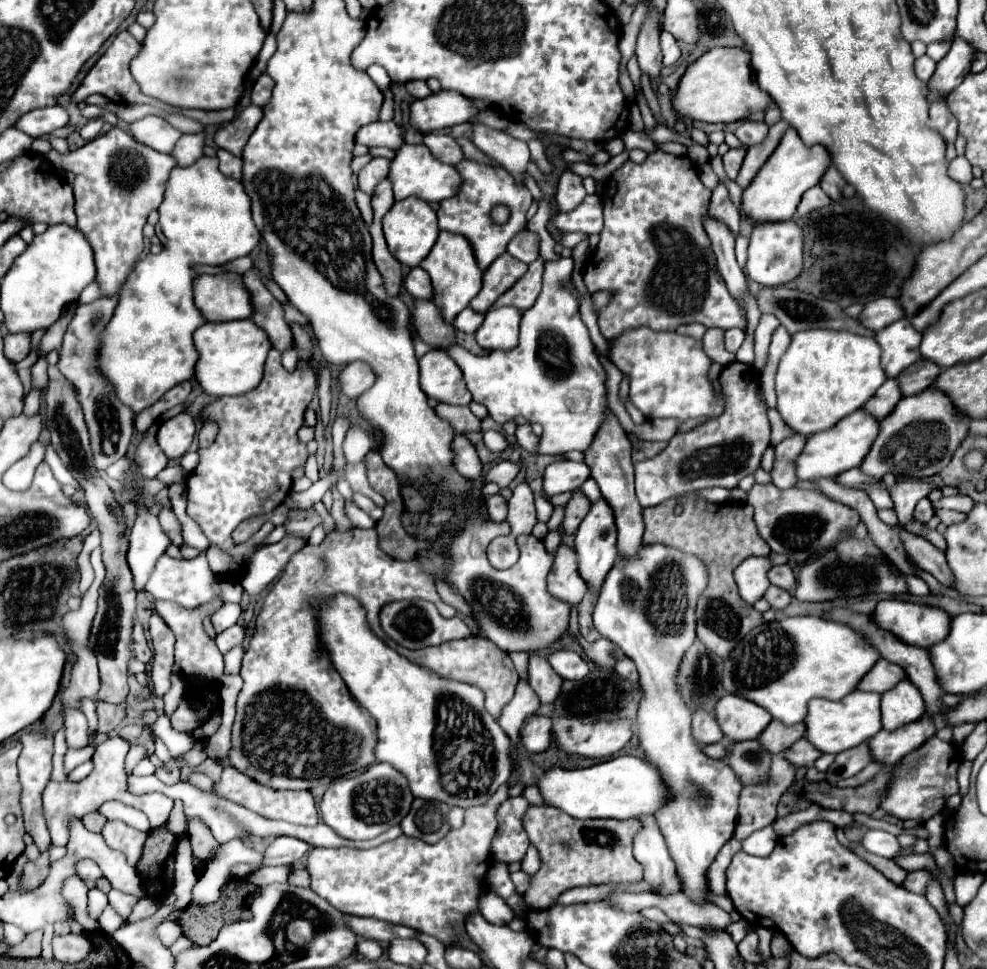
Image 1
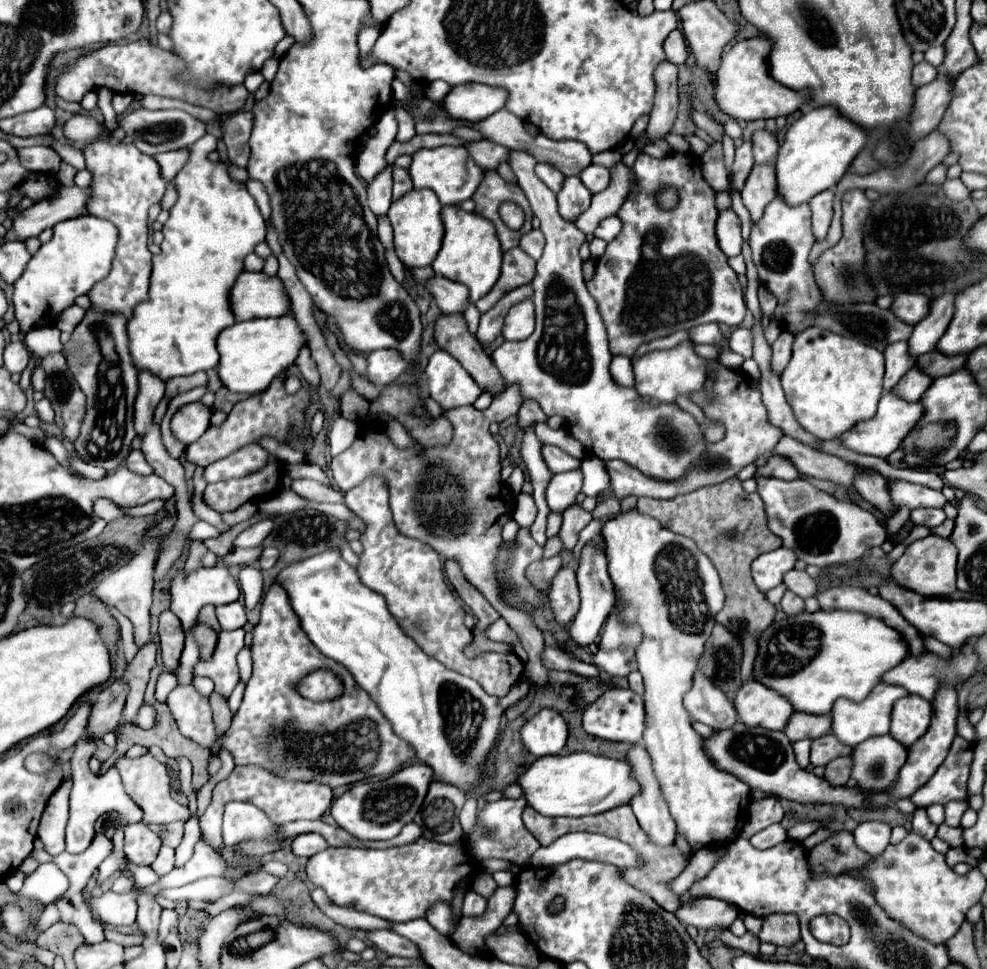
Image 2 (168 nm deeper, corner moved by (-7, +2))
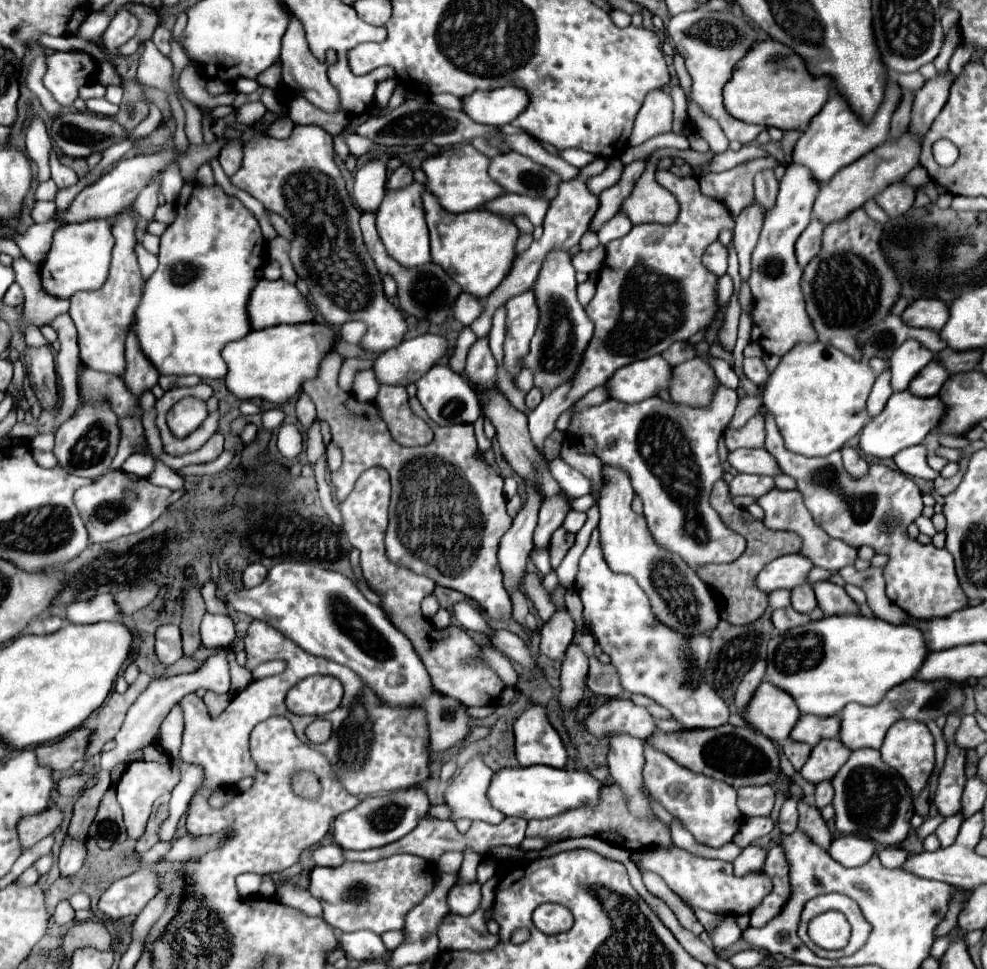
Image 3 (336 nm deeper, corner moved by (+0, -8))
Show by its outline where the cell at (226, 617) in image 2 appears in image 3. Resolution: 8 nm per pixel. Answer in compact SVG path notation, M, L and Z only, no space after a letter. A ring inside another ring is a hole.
M204 614L202 624L200 624L200 632L202 632L202 644L206 648L216 650L218 646L232 646L236 632L234 632L234 622L230 616L226 614Z

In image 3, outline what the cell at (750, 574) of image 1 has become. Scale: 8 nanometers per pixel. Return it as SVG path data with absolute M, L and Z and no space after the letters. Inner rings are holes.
M800 554L780 556L760 570L760 574L756 576L756 586L766 594L774 590L790 590L806 582L810 568L810 562L806 562L806 558L802 558Z

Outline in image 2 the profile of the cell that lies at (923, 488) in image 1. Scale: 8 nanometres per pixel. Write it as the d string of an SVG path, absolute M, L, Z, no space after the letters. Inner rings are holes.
M783 436L775 450L771 452L775 456L783 456L787 460L793 462L793 466L801 472L801 474L809 474L821 480L833 480L837 484L853 484L853 476L855 476L855 466L847 464L845 460L813 450L789 436Z

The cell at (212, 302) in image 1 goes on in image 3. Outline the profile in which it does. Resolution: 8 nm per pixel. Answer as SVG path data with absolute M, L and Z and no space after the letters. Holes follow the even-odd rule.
M262 278L254 288L254 292L250 292L250 300L248 300L248 320L250 320L250 328L252 330L262 330L268 326L278 326L278 324L298 324L298 322L312 322L314 314L308 306L308 302L300 296L300 292L296 290L294 284L282 282L282 280L266 280Z

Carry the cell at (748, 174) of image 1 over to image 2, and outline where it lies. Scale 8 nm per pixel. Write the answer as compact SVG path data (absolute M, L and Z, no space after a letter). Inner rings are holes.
M755 164L753 172L749 174L745 188L741 190L741 198L745 208L751 212L753 224L761 220L765 206L777 196L777 178L773 172L773 166L761 166Z

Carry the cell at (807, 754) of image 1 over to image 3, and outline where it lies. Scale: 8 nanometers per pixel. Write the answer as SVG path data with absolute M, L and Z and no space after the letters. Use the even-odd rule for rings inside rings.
M822 740L818 742L816 748L812 748L812 754L808 758L808 762L802 766L800 774L816 784L822 780L830 780L850 758L850 750L846 750L846 746L842 746L842 742L834 740Z

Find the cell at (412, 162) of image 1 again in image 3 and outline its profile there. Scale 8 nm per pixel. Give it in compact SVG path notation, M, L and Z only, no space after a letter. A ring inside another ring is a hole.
M458 144L458 146L450 146L438 154L426 156L422 160L422 170L428 178L426 182L426 190L430 190L440 206L448 212L468 212L468 210L476 210L482 204L486 204L488 200L500 196L504 190L502 186L498 186L490 176L488 176L488 160L486 156L482 156L472 144Z

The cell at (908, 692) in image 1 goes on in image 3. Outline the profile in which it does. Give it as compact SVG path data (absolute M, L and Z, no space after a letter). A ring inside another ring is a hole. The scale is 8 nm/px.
M898 720L886 732L880 752L882 752L882 760L888 766L896 768L904 776L908 786L912 788L914 796L918 796L918 792L924 788L924 784L934 768L934 738L932 738L930 730L926 728L926 724L920 720Z

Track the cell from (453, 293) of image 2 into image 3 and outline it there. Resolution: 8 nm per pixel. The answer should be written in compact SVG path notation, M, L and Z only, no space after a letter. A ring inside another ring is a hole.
M462 292L456 302L452 304L452 316L454 320L458 320L460 324L468 326L474 318L478 318L478 312L482 312L482 300Z

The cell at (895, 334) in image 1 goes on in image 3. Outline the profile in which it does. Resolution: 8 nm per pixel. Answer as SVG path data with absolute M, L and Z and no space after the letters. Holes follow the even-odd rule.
M886 368L886 370L878 376L876 384L872 386L872 392L870 392L870 398L868 398L868 414L870 414L870 416L880 414L880 410L886 406L886 402L888 402L888 398L890 398L892 394L894 394L894 390L892 390L892 386L890 386L890 370Z

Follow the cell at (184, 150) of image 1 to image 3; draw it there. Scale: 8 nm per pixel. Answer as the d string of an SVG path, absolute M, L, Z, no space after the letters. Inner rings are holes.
M154 178L154 180L150 180L150 184L142 190L142 194L138 194L138 198L136 198L134 210L136 210L146 222L152 222L154 210L156 210L156 206L158 206L158 192L160 192L160 178Z

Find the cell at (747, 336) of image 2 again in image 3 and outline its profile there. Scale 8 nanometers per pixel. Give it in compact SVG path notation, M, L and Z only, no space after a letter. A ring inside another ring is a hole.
M744 356L742 366L744 366L744 374L746 374L756 386L762 384L762 382L768 378L766 366L764 366L762 358L748 358L748 356Z

